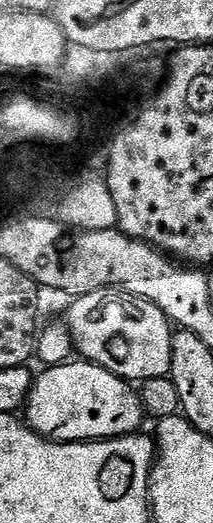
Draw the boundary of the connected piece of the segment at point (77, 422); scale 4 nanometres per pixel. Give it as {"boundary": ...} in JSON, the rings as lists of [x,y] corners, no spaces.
{"boundary":[[[82,358],[76,361],[76,364],[66,362],[44,367],[43,373],[34,377],[25,405],[29,427],[44,440],[58,440],[64,444],[111,440],[115,436],[138,433],[145,419],[140,393],[128,381],[100,365]]]}

